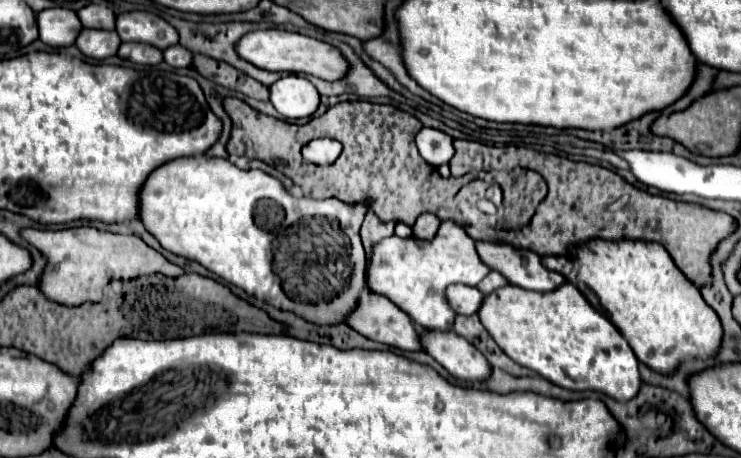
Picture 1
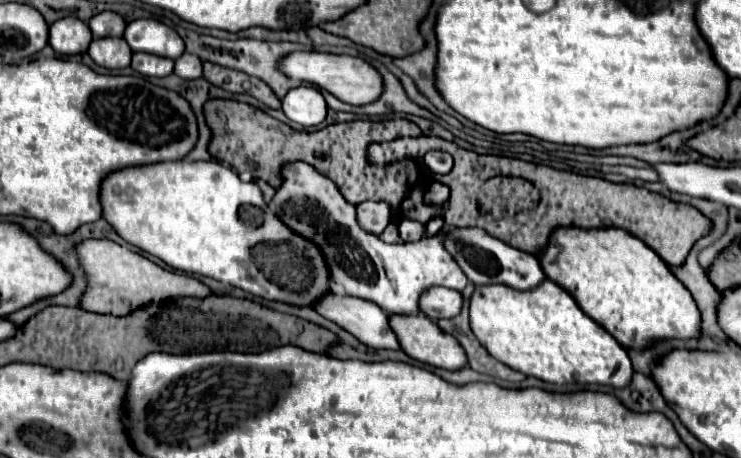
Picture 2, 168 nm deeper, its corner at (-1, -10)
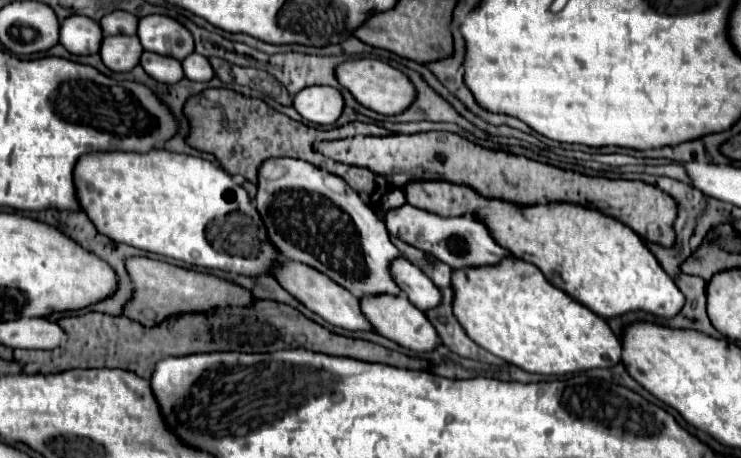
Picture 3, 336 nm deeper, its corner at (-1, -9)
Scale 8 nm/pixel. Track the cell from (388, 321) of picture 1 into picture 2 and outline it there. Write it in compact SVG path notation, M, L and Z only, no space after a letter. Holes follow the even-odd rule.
M329 296L321 308L315 308L323 318L335 322L349 334L353 334L359 342L369 348L387 348L401 350L399 340L389 326L387 314L377 306L361 298L351 296Z

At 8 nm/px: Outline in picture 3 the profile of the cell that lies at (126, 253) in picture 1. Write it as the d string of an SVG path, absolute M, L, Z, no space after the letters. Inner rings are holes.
M131 257L131 259L127 259L125 267L135 283L135 297L127 305L125 315L145 327L155 327L171 315L211 313L213 309L221 309L221 307L233 307L233 305L249 307L255 303L255 297L249 289L239 287L231 281L225 281L225 279L209 275L209 273L183 269L183 267L147 259L147 257ZM169 301L171 301L171 305L169 305Z

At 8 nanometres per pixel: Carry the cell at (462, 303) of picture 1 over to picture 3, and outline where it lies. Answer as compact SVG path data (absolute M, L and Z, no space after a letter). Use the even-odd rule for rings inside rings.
M405 257L393 259L391 265L389 265L389 271L391 271L393 281L397 283L397 287L421 311L433 309L441 301L441 293L433 285L433 281L409 259L405 259Z

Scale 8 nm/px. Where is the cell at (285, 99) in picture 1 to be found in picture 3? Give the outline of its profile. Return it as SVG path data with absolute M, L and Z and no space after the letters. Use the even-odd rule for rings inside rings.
M305 87L295 95L293 107L315 125L333 125L341 117L345 101L335 87Z

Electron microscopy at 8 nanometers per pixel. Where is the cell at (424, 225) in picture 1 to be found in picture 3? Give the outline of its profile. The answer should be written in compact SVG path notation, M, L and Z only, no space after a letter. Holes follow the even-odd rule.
M409 181L403 193L415 195L415 207L443 217L475 215L503 249L537 265L549 283L601 317L615 317L633 309L643 309L657 317L673 317L685 301L677 285L661 271L653 253L647 251L643 239L597 209L577 203L515 205L483 197L467 185L449 181Z

